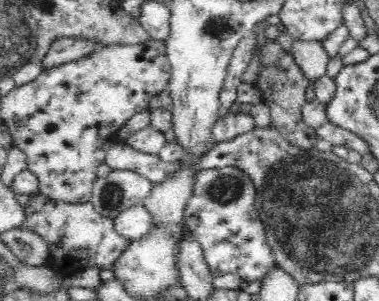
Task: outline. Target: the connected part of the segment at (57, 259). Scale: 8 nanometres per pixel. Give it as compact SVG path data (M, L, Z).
M38 193L31 196L31 202L26 209L24 208L24 212L26 212L26 219L22 228L36 231L44 238L50 248L50 258L45 265L50 266L61 277L72 275L74 271L86 267L107 270L131 242L116 231L113 219L104 217L96 211L91 201L66 203Z

